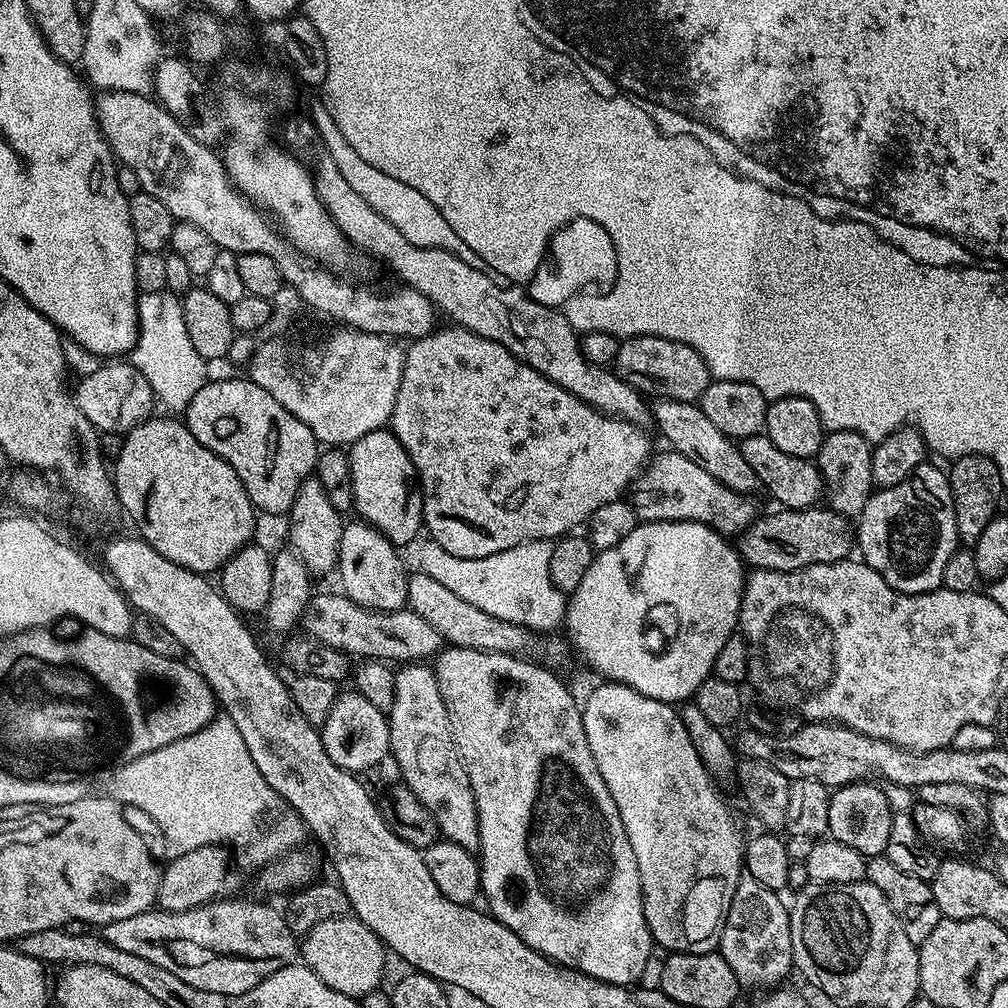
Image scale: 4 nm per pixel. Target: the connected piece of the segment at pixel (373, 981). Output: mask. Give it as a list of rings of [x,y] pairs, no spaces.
[[[351,914],[330,918],[330,922],[318,922],[318,926],[314,926],[314,930],[310,930],[302,940],[303,963],[307,964],[310,970],[314,970],[314,974],[318,974],[318,978],[322,978],[322,982],[326,982],[330,990],[338,990],[338,994],[346,994],[353,998],[363,998],[381,987],[384,956],[386,957],[386,949],[374,934],[374,930],[367,928],[362,921]]]

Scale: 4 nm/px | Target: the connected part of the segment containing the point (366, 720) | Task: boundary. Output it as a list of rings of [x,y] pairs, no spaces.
[[[355,690],[341,691],[337,695],[334,706],[330,706],[330,714],[326,714],[324,723],[318,728],[322,738],[322,746],[326,746],[326,754],[330,754],[330,762],[342,770],[353,774],[365,774],[375,764],[380,764],[389,755],[388,717],[371,702],[366,702],[362,694]]]

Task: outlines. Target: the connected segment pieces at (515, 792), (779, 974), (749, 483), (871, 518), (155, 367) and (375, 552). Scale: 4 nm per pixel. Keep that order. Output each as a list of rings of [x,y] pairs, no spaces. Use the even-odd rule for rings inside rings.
[[[451,646],[445,647],[434,660],[438,690],[450,714],[452,740],[456,743],[456,751],[459,752],[460,761],[464,763],[464,769],[470,778],[470,786],[474,790],[474,806],[478,810],[478,863],[482,900],[488,903],[487,911],[495,920],[514,930],[514,934],[518,934],[518,938],[522,938],[526,946],[530,946],[553,964],[559,964],[562,968],[573,968],[607,984],[632,986],[643,981],[640,979],[648,968],[648,959],[652,956],[652,948],[654,949],[654,941],[644,913],[638,858],[634,858],[634,850],[630,846],[630,838],[626,838],[618,806],[614,806],[614,798],[610,798],[606,781],[603,780],[598,765],[594,763],[594,754],[590,754],[590,742],[586,742],[586,730],[582,726],[581,705],[572,697],[571,690],[556,677],[557,673],[553,669],[540,662],[532,663],[536,662],[525,662],[521,657],[497,652]]]
[[[743,873],[735,887],[733,901],[727,912],[727,920],[720,935],[718,951],[734,971],[743,989],[760,988],[756,990],[771,990],[779,987],[790,972],[793,971],[793,943],[790,939],[790,910],[782,902],[783,897],[772,890],[766,889],[762,883],[757,882],[747,873]]]
[[[656,398],[651,401],[650,411],[654,428],[672,443],[669,444],[671,451],[680,452],[686,458],[690,458],[690,462],[698,462],[698,466],[702,466],[702,470],[708,471],[713,478],[718,478],[722,486],[730,486],[730,490],[749,494],[755,493],[755,488],[761,487],[754,470],[750,470],[750,462],[742,458],[739,443],[722,434],[722,430],[718,430],[718,426],[714,426],[710,418],[706,418],[699,403]]]
[[[925,462],[917,466],[907,480],[889,488],[876,488],[860,511],[858,523],[854,528],[854,540],[858,545],[858,552],[861,552],[859,555],[863,563],[882,574],[882,578],[890,587],[908,594],[935,592],[941,587],[942,570],[946,567],[946,562],[950,562],[950,554],[954,554],[958,547],[954,498],[948,473],[943,467],[935,468],[931,462]]]
[[[167,290],[155,292],[154,294],[143,294],[139,297],[138,307],[140,309],[140,336],[136,339],[130,353],[130,362],[150,382],[152,395],[157,401],[165,404],[167,411],[172,414],[187,413],[188,404],[202,390],[204,384],[209,383],[209,365],[200,357],[198,350],[190,342],[190,334],[186,334],[186,318],[184,317],[184,305],[179,295]]]
[[[363,522],[345,523],[340,543],[340,584],[343,595],[358,606],[374,612],[398,612],[408,602],[409,573],[404,572],[397,545],[394,545],[374,526]]]

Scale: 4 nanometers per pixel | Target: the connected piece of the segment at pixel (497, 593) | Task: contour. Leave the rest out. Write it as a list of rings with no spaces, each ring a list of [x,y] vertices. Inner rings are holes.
[[[428,538],[425,541],[420,552],[419,571],[442,582],[442,586],[458,594],[458,598],[478,606],[478,610],[486,610],[486,614],[494,614],[494,618],[502,618],[502,622],[512,622],[537,634],[551,633],[563,625],[566,596],[554,586],[554,582],[550,582],[553,541],[531,540],[486,558],[469,560],[446,554],[436,540]]]

